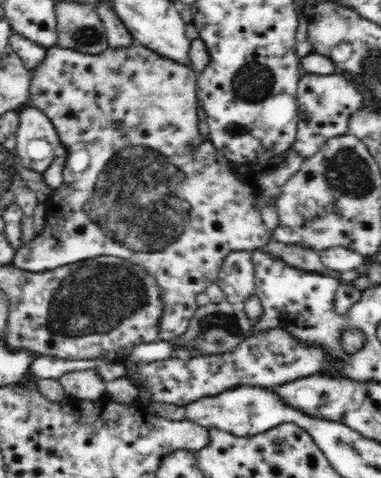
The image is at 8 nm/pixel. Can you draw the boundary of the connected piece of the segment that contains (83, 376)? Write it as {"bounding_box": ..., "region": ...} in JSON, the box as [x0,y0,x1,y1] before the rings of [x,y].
{"bounding_box":[58,368,106,400],"region":[[[96,368],[73,370],[65,372],[58,378],[67,396],[75,399],[97,400],[103,398],[106,392],[106,381]]]}

